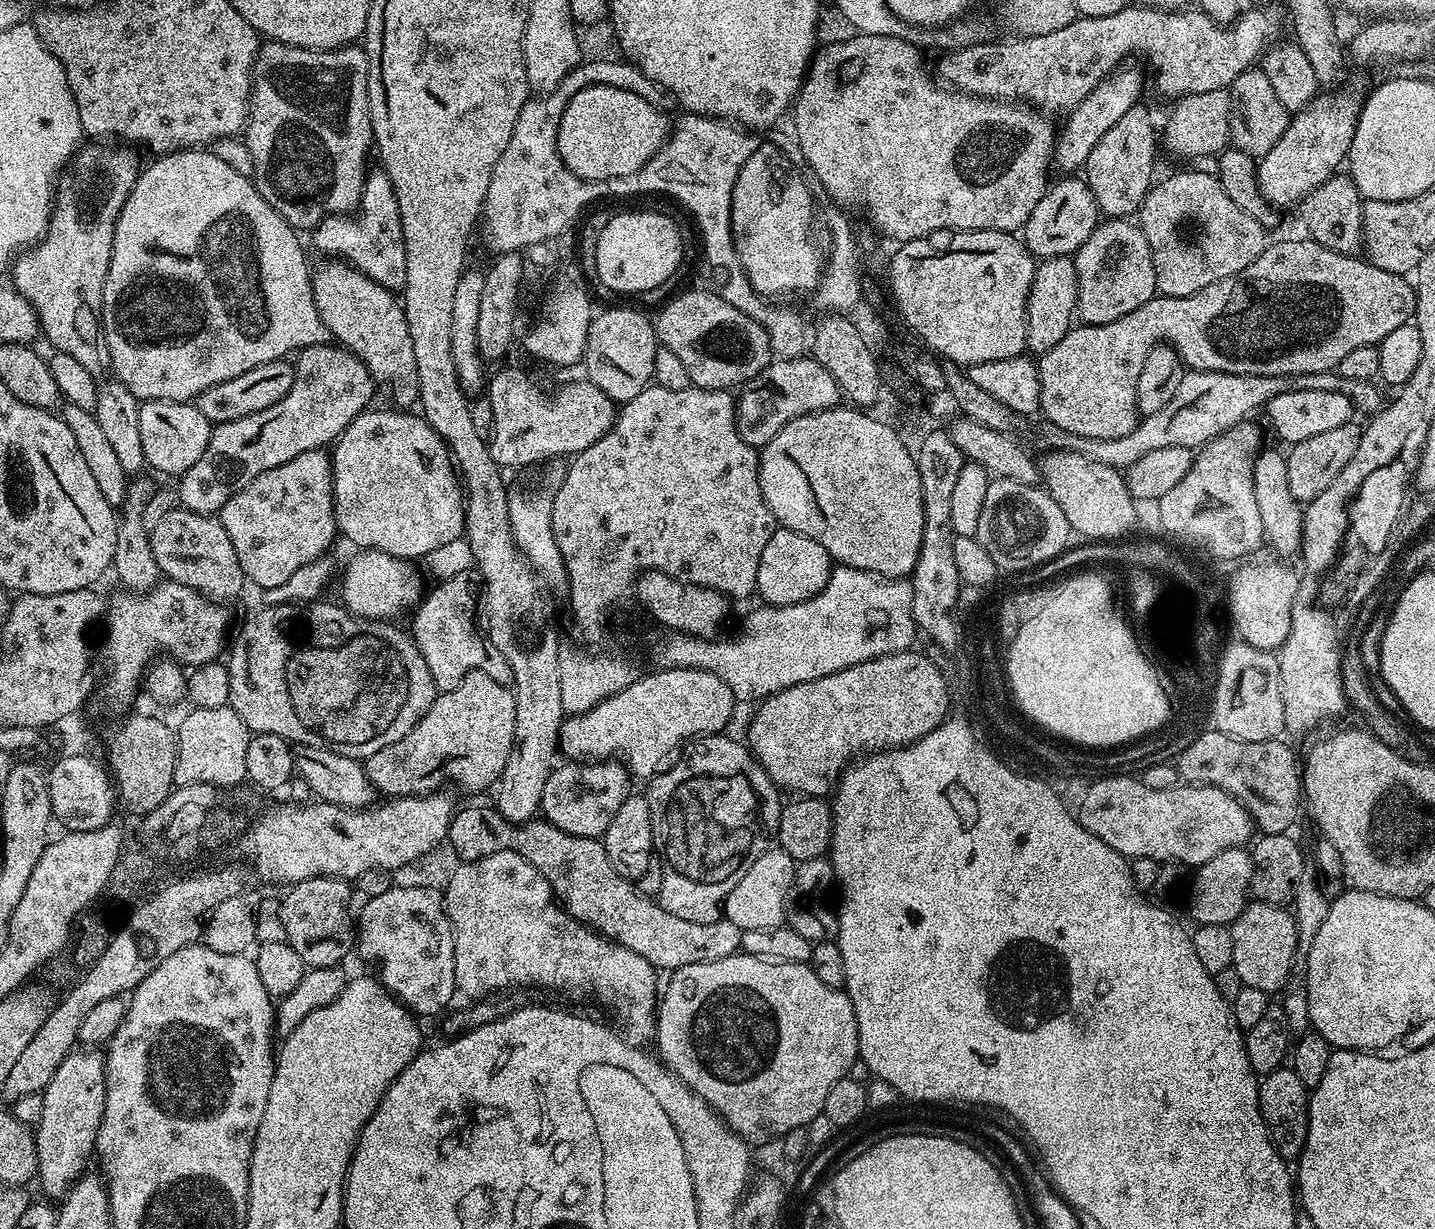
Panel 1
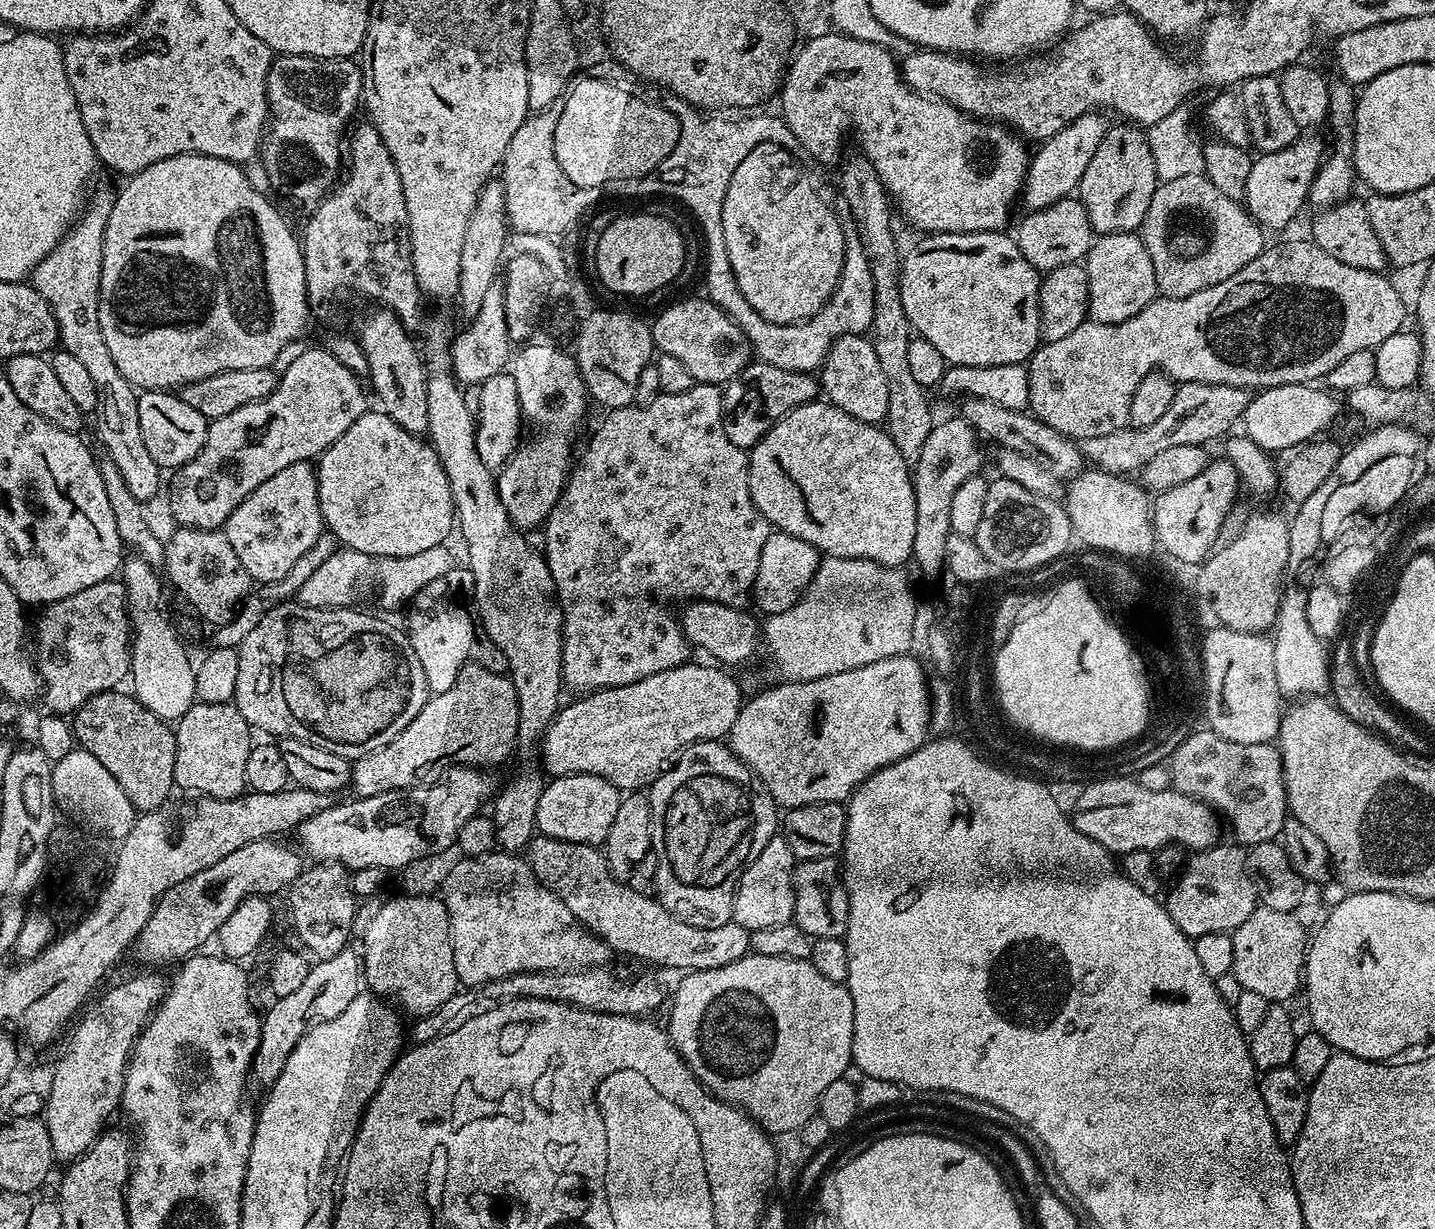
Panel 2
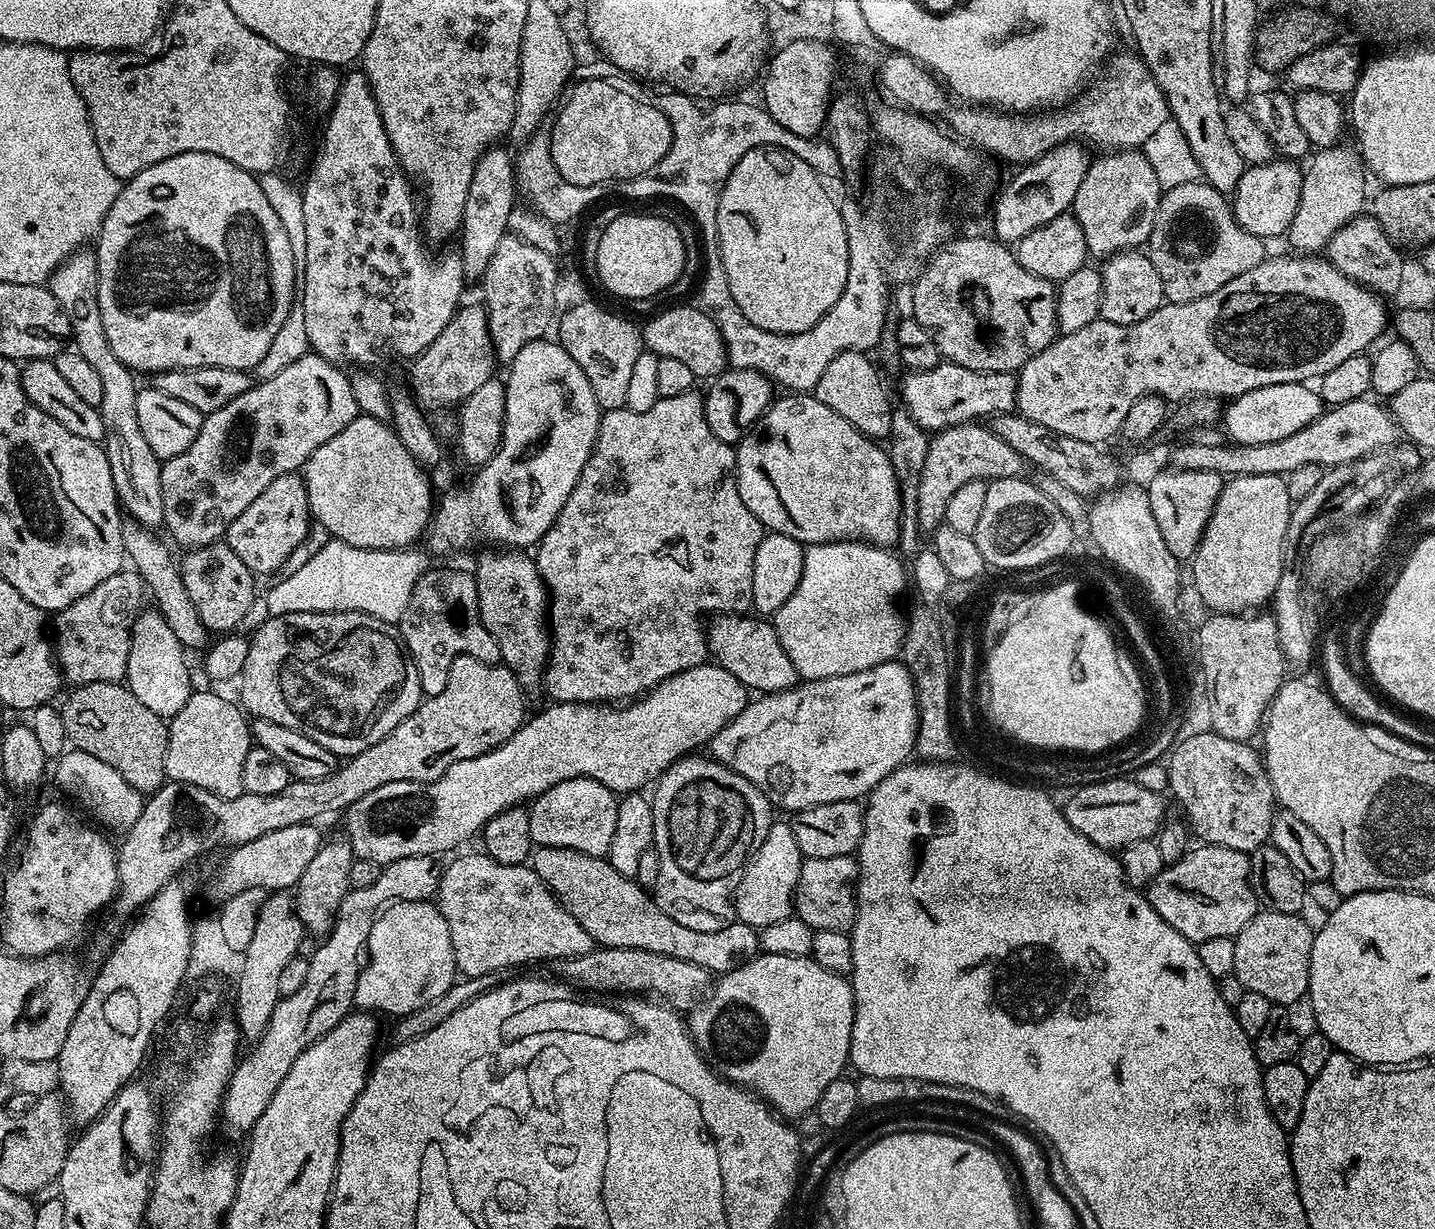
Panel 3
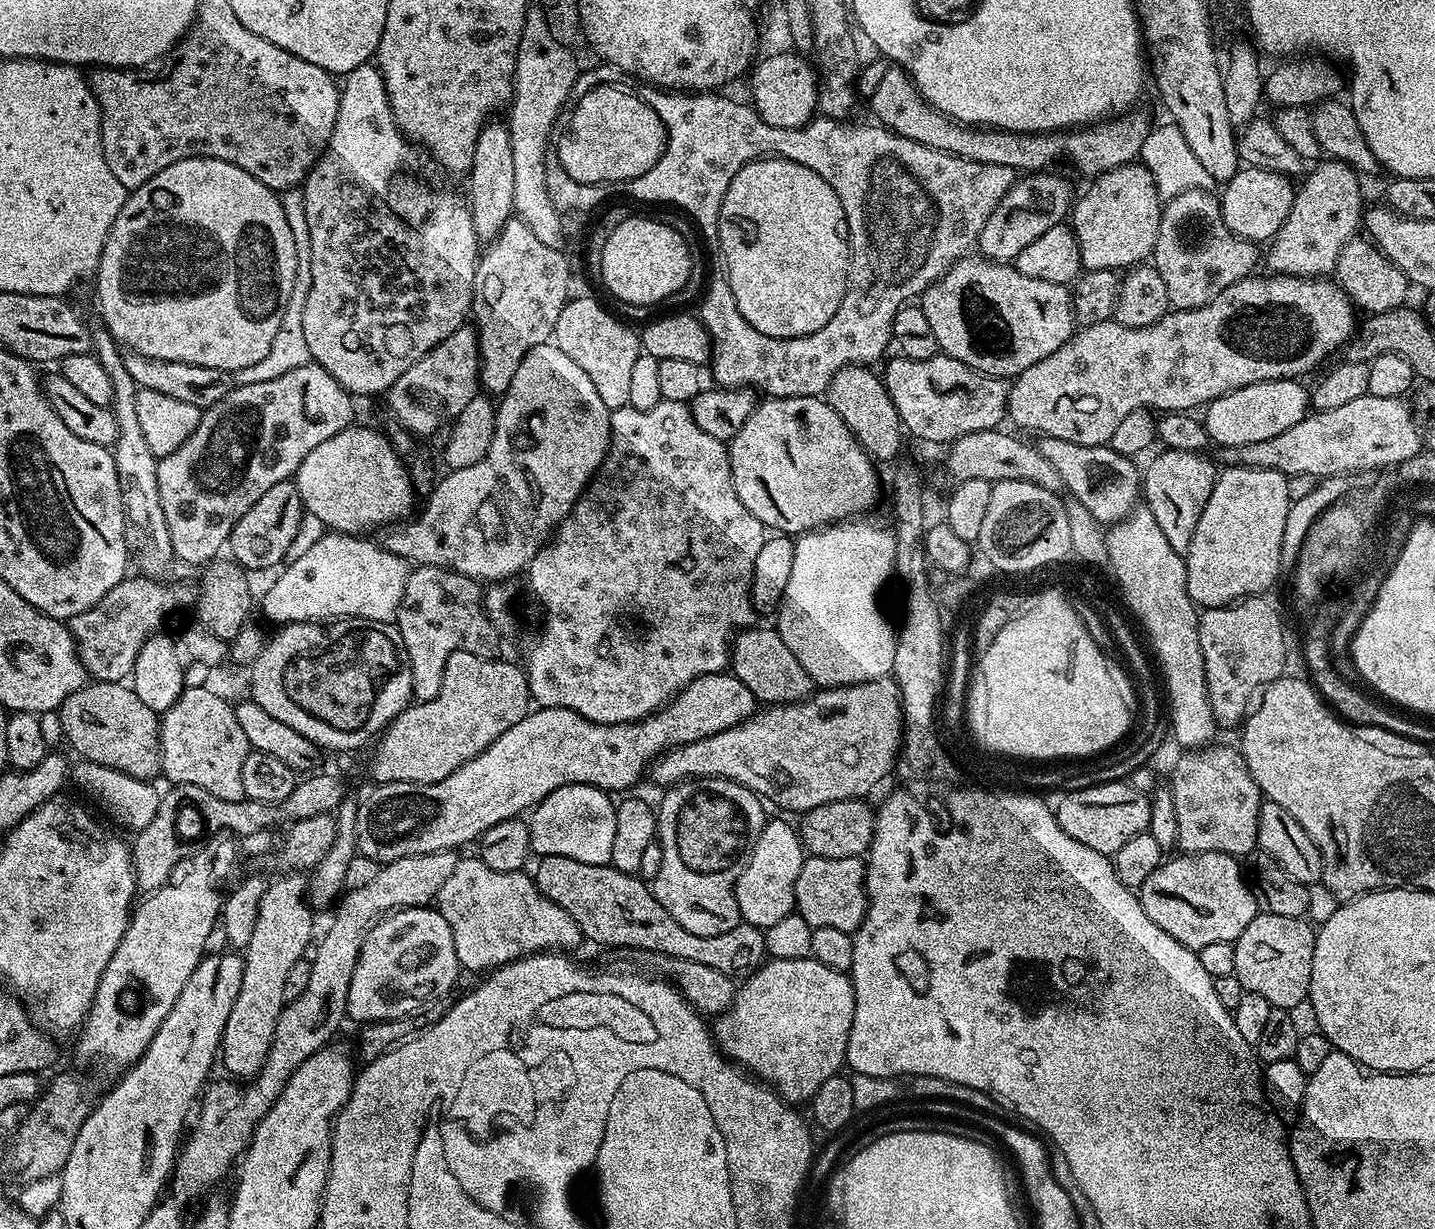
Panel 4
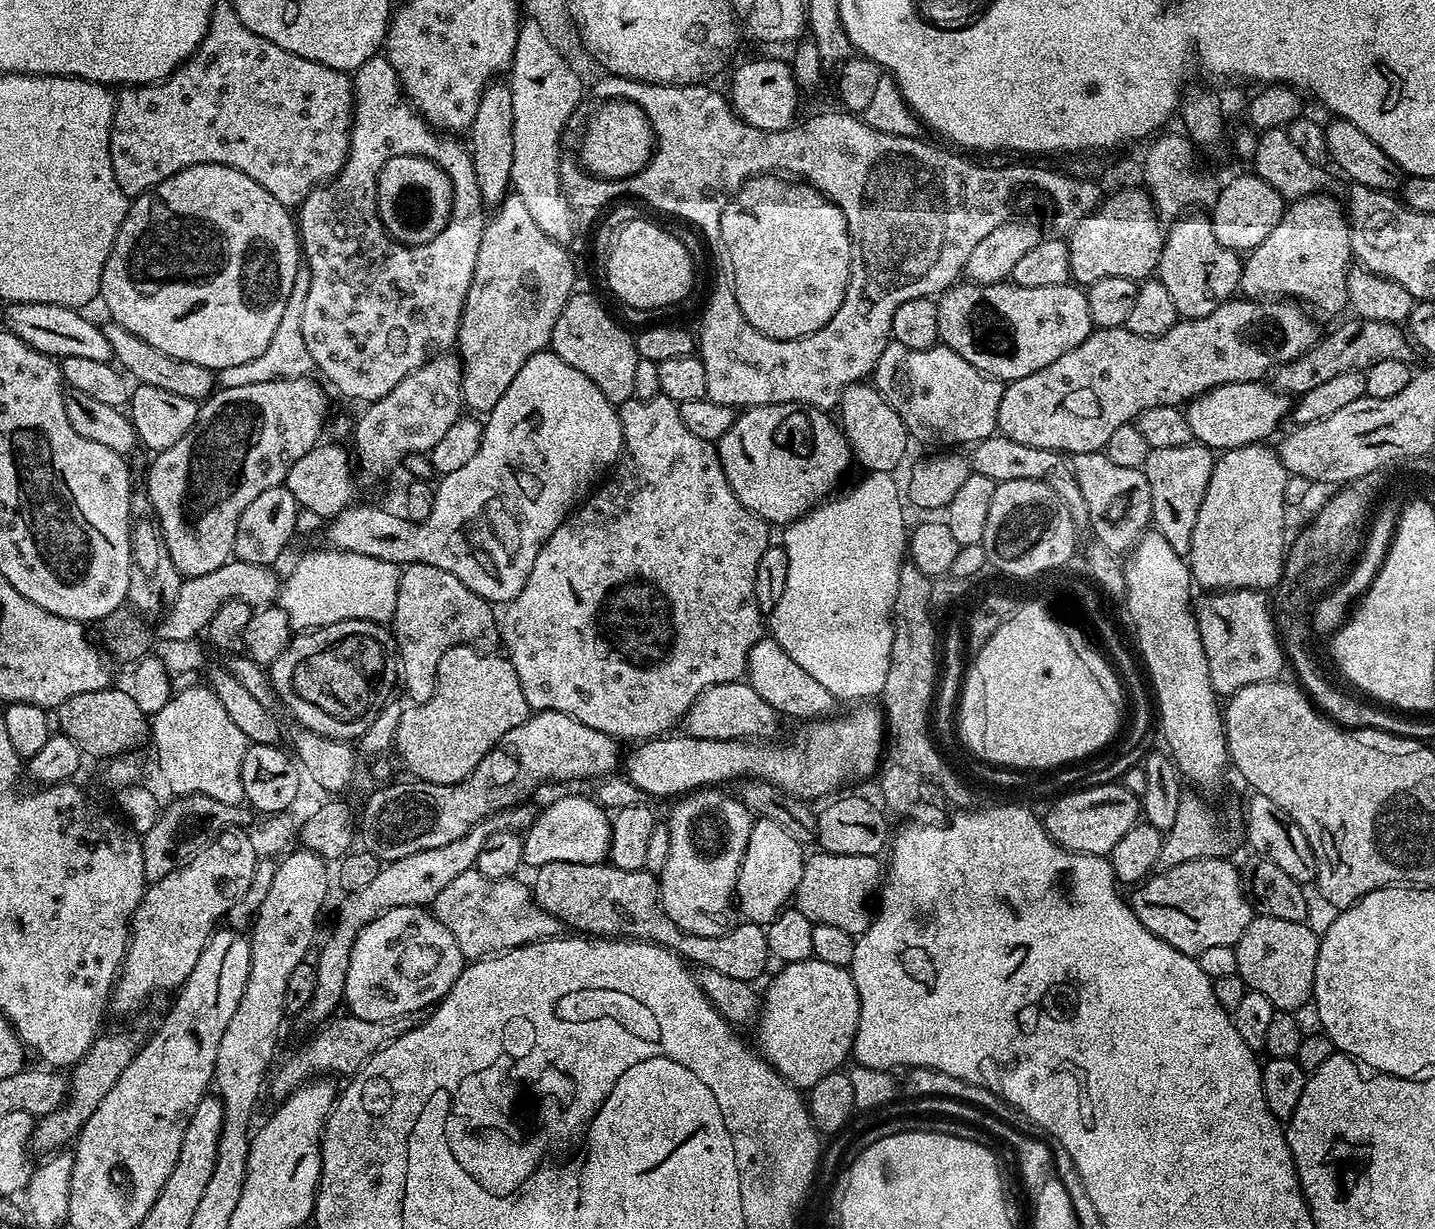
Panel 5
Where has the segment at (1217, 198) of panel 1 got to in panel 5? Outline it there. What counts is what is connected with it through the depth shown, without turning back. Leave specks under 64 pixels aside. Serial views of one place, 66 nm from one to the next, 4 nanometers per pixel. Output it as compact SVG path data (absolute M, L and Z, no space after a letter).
M1185 215L1167 229L1162 246L1158 279L1166 286L1181 317L1197 320L1214 311L1218 305L1231 300L1240 287L1242 260L1232 249L1214 238L1212 221L1207 215Z

